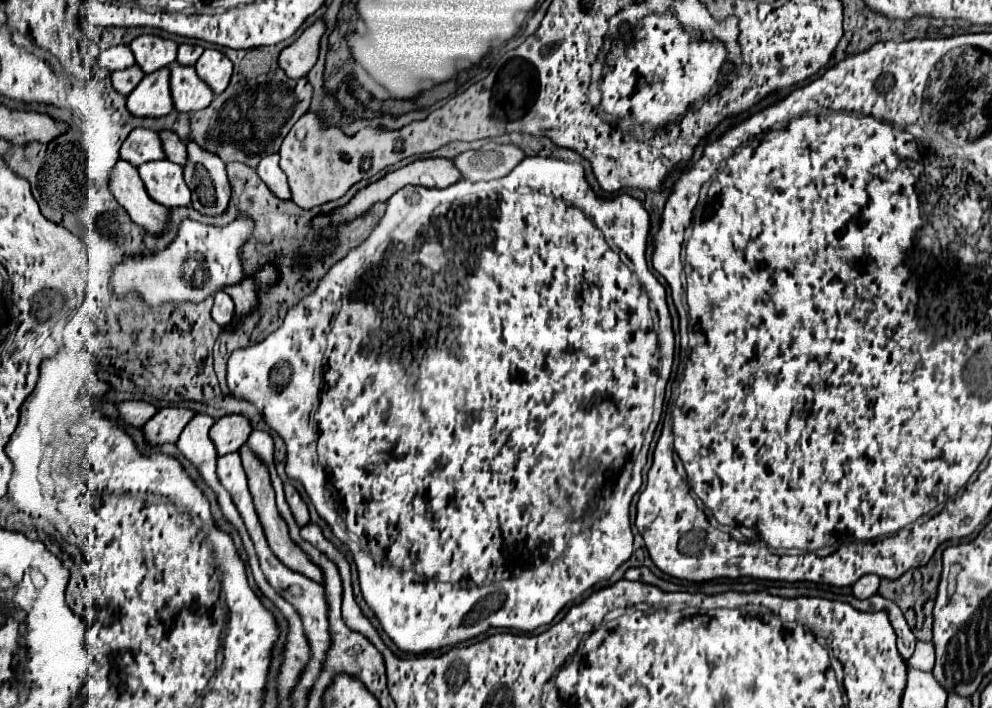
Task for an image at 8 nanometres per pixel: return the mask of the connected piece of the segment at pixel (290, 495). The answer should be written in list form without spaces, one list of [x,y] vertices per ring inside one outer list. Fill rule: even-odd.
[[[285,484],[285,498],[287,498],[287,504],[289,504],[289,508],[291,508],[291,512],[293,512],[295,520],[297,520],[297,524],[299,524],[299,526],[305,526],[305,524],[309,522],[307,504],[301,500],[297,488],[291,486],[291,484]]]

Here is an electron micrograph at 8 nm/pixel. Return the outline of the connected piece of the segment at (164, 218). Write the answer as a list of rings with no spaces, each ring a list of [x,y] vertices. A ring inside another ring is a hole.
[[[119,160],[113,172],[111,192],[115,200],[127,210],[129,218],[151,236],[165,234],[171,210],[149,198],[137,174],[137,168],[125,160]]]

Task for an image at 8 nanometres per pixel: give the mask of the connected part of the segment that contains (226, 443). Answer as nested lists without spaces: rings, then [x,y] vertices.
[[[229,414],[215,422],[211,428],[211,440],[217,448],[219,456],[225,456],[229,452],[237,452],[253,432],[249,420],[241,414]]]

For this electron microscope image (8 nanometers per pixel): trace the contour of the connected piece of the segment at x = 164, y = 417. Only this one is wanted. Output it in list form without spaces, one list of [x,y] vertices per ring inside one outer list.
[[[161,408],[143,426],[145,438],[155,446],[161,446],[165,442],[177,442],[179,434],[183,432],[183,428],[187,426],[187,422],[193,416],[195,416],[195,412],[189,408]]]

